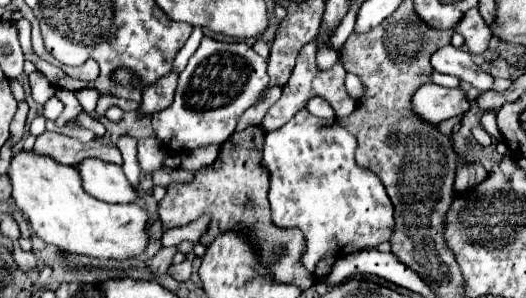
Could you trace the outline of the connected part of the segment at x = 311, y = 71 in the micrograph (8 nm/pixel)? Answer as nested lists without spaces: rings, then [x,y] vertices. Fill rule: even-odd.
[[[316,37],[312,43],[308,43],[308,45],[298,53],[296,67],[294,67],[294,71],[292,71],[290,81],[286,83],[286,87],[284,87],[284,91],[282,91],[282,97],[268,109],[268,113],[264,115],[262,123],[258,125],[258,127],[262,127],[262,131],[268,133],[268,131],[274,131],[274,129],[286,125],[286,123],[290,121],[290,117],[294,117],[294,113],[298,113],[300,109],[304,109],[306,103],[308,103],[312,97],[322,97],[322,99],[326,99],[326,101],[332,105],[332,109],[336,111],[336,117],[346,117],[346,115],[350,115],[350,113],[354,111],[354,99],[352,99],[352,97],[346,93],[346,89],[344,89],[346,71],[344,71],[342,63],[338,61],[332,69],[322,71],[322,69],[318,69],[318,65],[316,65],[316,53],[318,53],[318,37]]]

